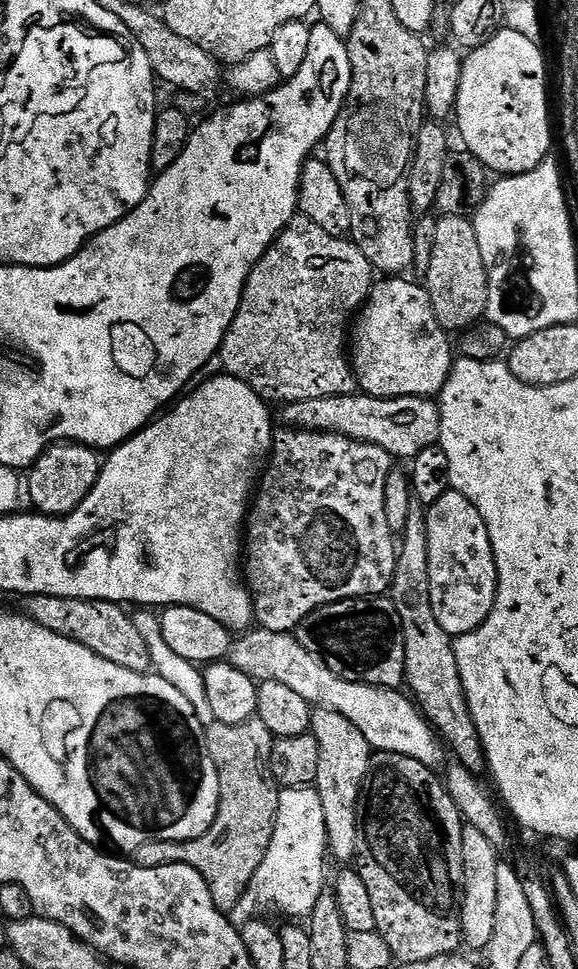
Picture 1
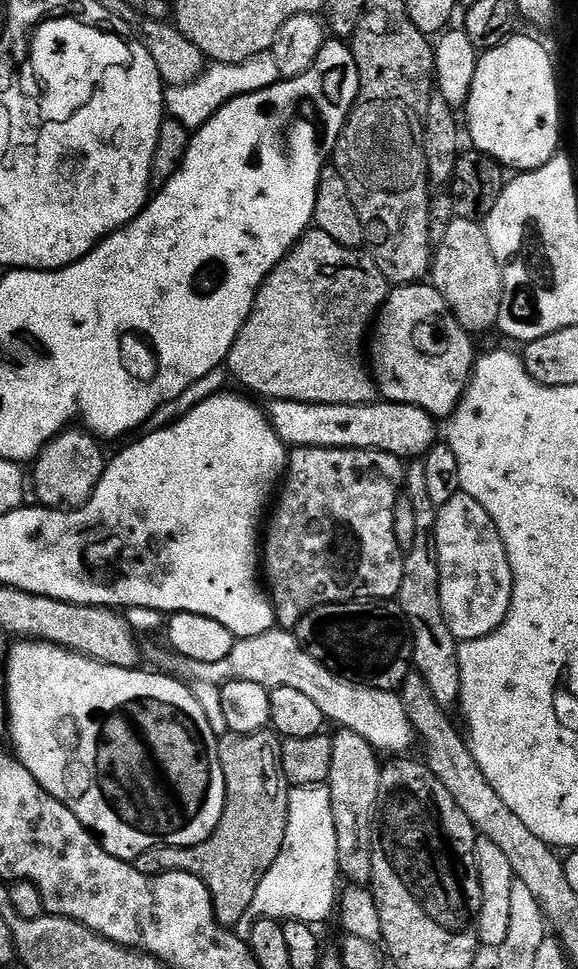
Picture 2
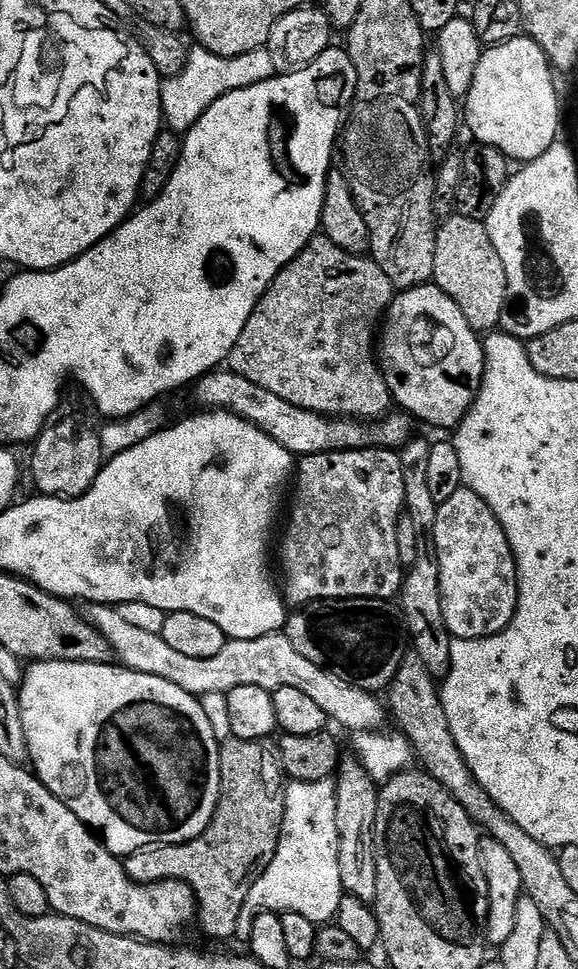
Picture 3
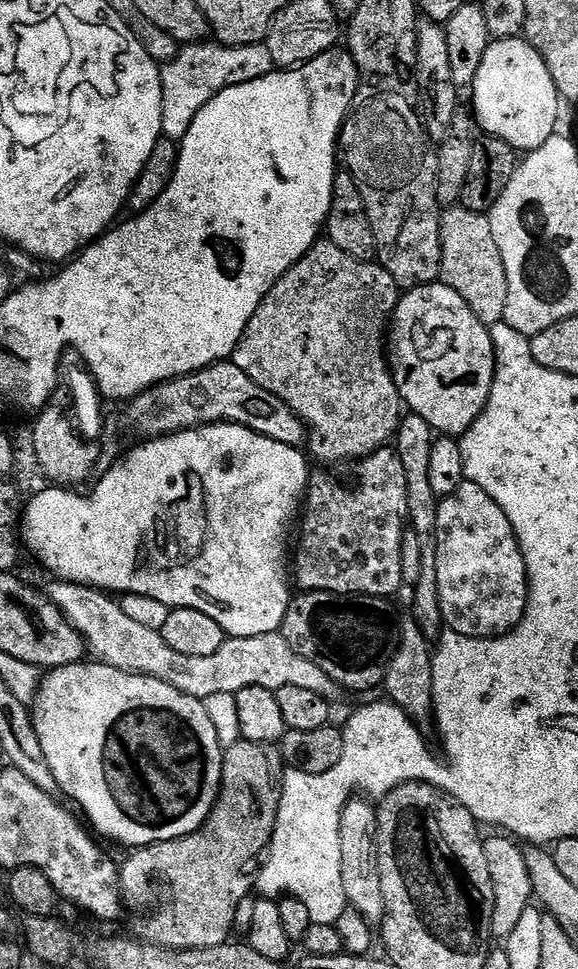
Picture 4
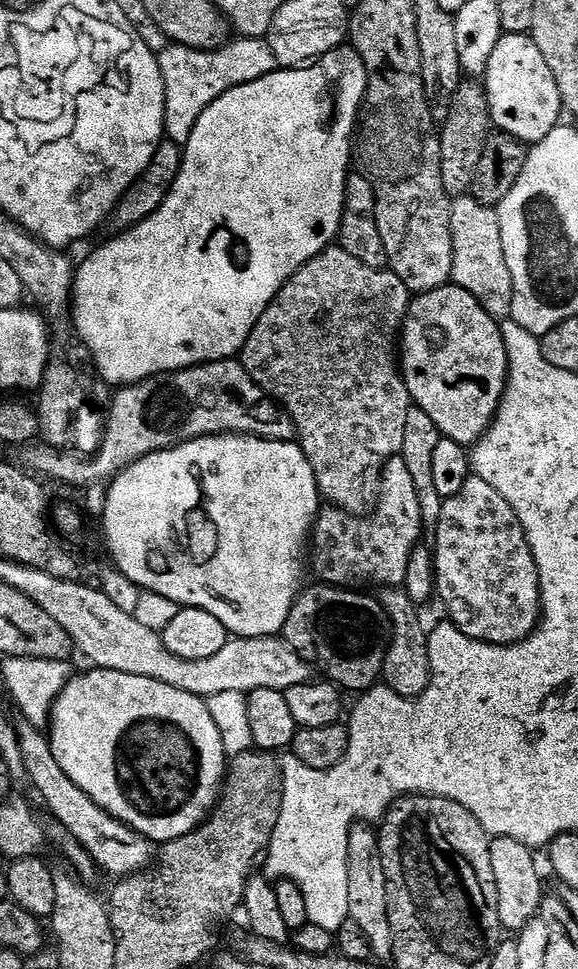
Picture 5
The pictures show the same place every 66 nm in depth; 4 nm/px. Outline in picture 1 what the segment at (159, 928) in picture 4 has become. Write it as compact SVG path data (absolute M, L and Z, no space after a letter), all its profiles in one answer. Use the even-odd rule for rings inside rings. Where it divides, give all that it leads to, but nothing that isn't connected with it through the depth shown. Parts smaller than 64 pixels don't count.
M253 718L245 722L245 724L239 724L238 726L226 726L225 724L219 725L215 729L216 733L211 733L208 750L211 752L214 758L214 766L218 770L218 778L220 779L220 805L218 806L218 814L214 818L214 822L210 826L210 830L205 836L199 836L197 840L190 840L187 844L181 844L179 846L168 846L163 849L164 860L168 862L179 862L181 864L188 864L194 870L198 870L202 874L202 878L208 884L210 894L214 898L214 902L220 911L225 914L232 914L232 911L240 904L240 899L246 896L249 891L254 874L258 870L258 866L262 866L262 858L266 858L266 850L270 850L270 838L274 834L274 826L276 825L276 811L280 805L280 792L278 791L278 785L271 775L271 762L272 762L272 746L274 743L274 737L270 730L266 730L266 726L258 718Z

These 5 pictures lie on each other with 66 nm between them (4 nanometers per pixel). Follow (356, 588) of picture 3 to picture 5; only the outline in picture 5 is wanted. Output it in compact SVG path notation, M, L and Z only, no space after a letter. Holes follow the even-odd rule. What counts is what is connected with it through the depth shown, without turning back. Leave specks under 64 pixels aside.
M401 455L392 456L382 469L380 503L375 511L367 516L356 516L345 508L328 506L317 516L310 537L311 551L316 551L316 572L323 583L333 586L360 586L370 583L371 580L380 584L379 586L403 585L412 552L421 543L420 534L424 531L413 475Z

